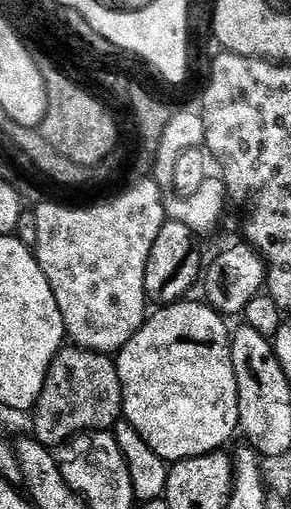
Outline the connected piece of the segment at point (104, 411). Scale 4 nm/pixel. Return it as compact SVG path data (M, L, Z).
M65 345L54 357L37 404L31 411L32 434L37 442L53 449L56 443L80 431L108 432L122 415L121 382L116 362L108 354Z

